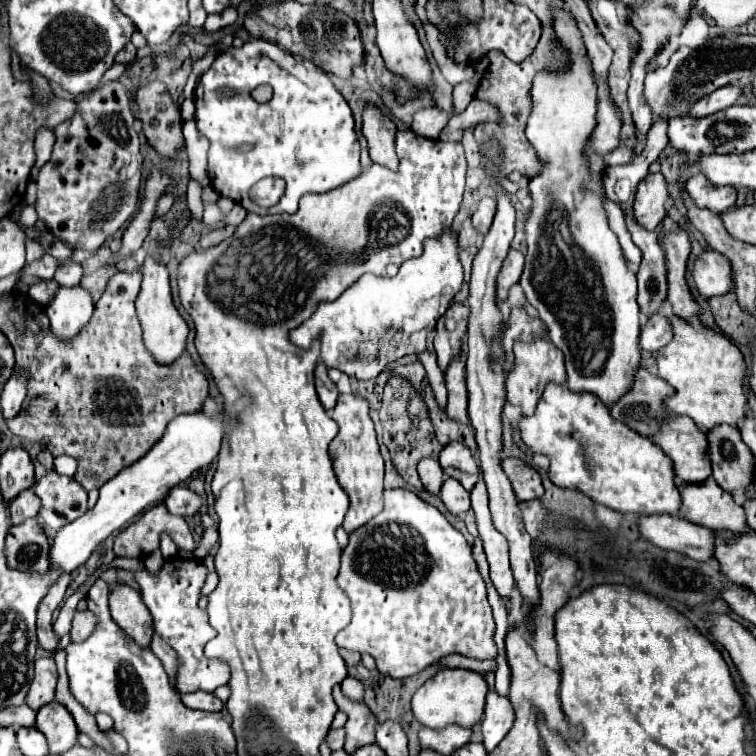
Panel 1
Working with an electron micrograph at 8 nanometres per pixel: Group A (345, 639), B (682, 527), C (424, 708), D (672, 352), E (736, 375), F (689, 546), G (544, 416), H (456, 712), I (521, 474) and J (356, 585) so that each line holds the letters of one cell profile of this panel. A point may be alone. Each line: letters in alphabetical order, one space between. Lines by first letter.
A J
B F
C H
D E
G
I

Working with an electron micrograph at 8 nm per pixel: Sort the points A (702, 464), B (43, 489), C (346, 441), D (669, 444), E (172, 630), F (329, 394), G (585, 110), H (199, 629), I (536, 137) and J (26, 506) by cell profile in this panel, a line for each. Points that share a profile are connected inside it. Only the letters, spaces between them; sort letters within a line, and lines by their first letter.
A D
B
C
E H
F
G I
J

